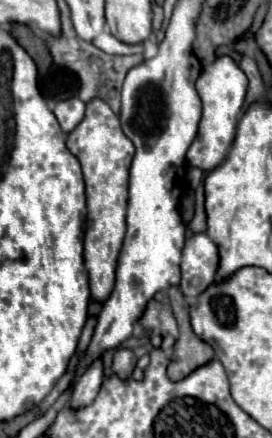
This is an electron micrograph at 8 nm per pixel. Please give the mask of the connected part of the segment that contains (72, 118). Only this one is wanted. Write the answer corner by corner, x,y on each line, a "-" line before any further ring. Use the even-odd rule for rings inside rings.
68,98
56,104
54,116
58,118
64,132
72,132
76,128
76,124
84,118
84,108
86,104
80,98

